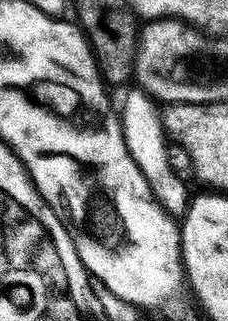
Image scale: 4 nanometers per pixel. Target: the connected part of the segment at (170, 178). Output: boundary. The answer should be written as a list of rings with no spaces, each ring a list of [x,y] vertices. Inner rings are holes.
[[[135,90],[127,94],[122,104],[124,106],[124,112],[120,114],[122,137],[127,141],[128,150],[134,153],[134,160],[138,163],[138,169],[144,174],[155,202],[170,216],[175,218],[185,216],[190,207],[192,192],[186,189],[187,181],[181,180],[170,165],[170,148],[161,127],[161,117],[157,109],[154,110],[155,101],[147,93]]]

